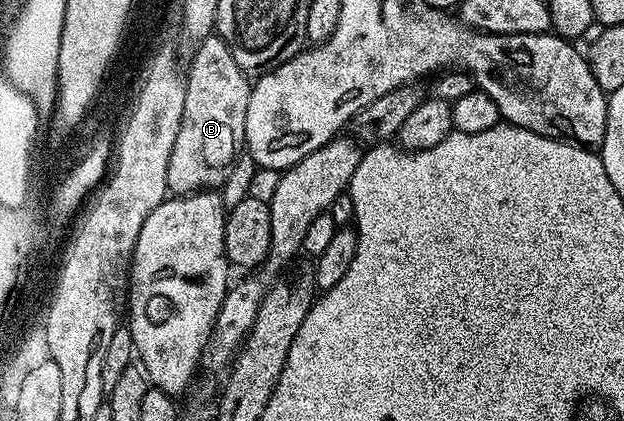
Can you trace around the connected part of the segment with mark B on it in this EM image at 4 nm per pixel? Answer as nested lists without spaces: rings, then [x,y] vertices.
[[[216,34],[208,36],[201,44],[192,49],[193,61],[187,64],[185,78],[185,101],[183,102],[183,118],[175,138],[175,146],[171,150],[171,162],[167,162],[167,186],[173,194],[192,194],[202,190],[217,190],[225,183],[229,169],[234,160],[245,148],[245,119],[247,118],[247,102],[251,87],[250,77],[235,62],[235,54]]]

